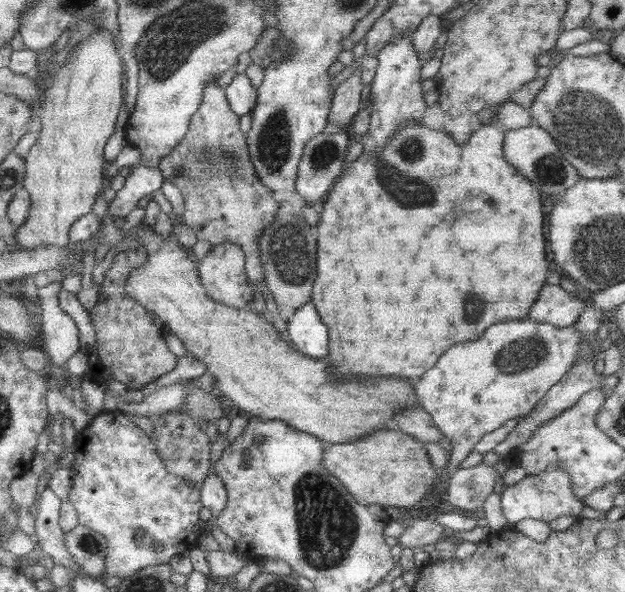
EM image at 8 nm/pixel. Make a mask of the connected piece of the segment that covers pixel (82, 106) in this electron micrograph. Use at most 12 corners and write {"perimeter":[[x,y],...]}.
{"perimeter":[[93,31],[48,77],[20,250],[70,243],[106,188],[123,59]]}

